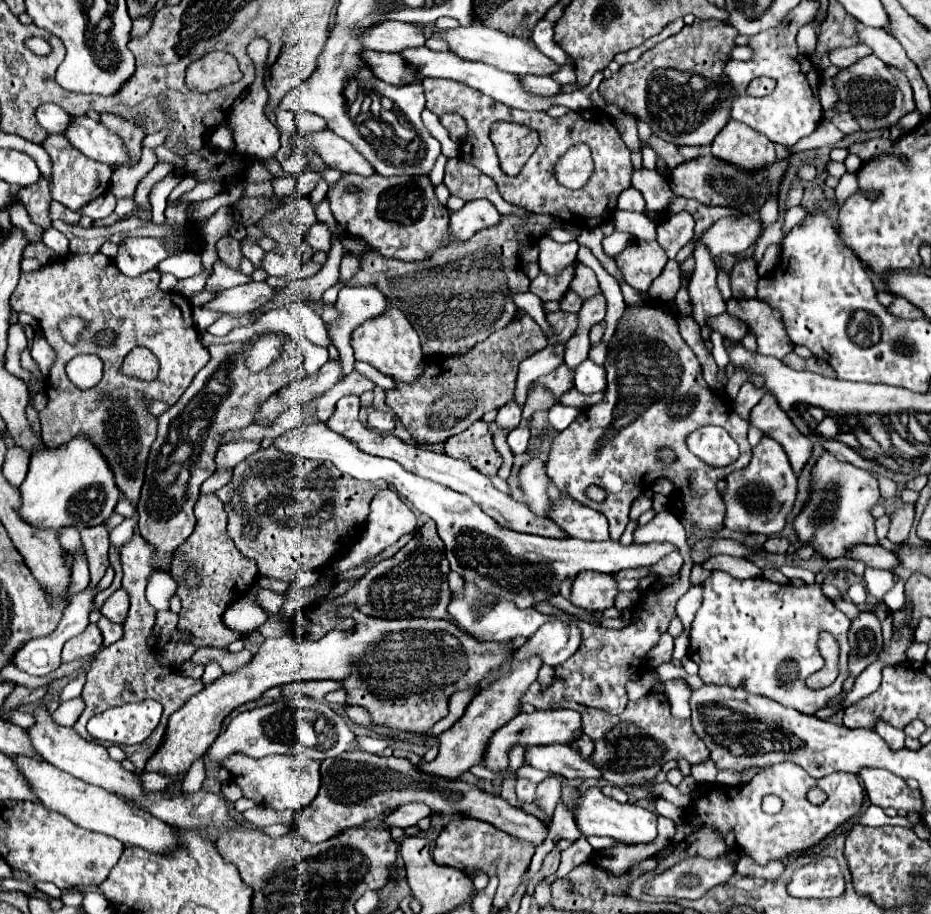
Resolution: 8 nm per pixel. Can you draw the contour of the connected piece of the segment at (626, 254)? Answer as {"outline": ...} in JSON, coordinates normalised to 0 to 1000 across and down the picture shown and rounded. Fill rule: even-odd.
{"outline":[[[677,263],[675,271],[662,280],[664,291],[668,293],[670,306],[683,315],[692,317],[698,315],[700,306],[709,302],[718,282],[713,271],[705,263]]]}

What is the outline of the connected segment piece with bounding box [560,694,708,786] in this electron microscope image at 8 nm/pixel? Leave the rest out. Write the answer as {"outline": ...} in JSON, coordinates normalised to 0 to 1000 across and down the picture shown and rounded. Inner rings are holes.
{"outline":[[[694,759],[685,768],[675,768],[672,777],[664,783],[617,768],[608,768],[602,772],[623,777],[625,801],[642,803],[634,832],[636,836],[640,836],[640,840],[647,842],[647,851],[657,860],[700,856],[711,836],[718,832],[735,829],[741,836],[750,836],[760,829],[760,821],[756,812],[745,803],[741,788],[726,788],[720,783],[720,775],[713,759]]]}

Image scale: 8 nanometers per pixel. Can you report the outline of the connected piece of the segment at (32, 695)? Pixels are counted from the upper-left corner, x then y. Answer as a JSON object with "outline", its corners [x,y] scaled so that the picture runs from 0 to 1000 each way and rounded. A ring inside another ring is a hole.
{"outline":[[[17,751],[15,757],[9,761],[9,766],[4,768],[2,775],[13,777],[13,775],[17,775],[19,770],[26,770],[26,768],[39,768],[39,766],[43,766],[43,764],[49,759],[49,755],[52,755],[52,751],[43,751],[43,753]]]}

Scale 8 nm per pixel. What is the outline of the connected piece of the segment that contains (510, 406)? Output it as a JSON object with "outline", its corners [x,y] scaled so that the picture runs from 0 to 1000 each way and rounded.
{"outline":[[[554,438],[541,442],[533,455],[533,462],[539,468],[554,468],[559,464],[559,460],[561,460],[561,444]]]}

